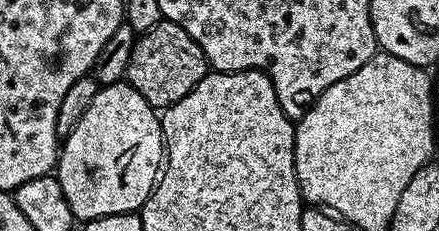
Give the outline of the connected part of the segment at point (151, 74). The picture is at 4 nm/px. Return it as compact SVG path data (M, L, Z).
M166 20L159 22L157 28L149 28L149 32L138 35L133 44L133 56L129 56L126 83L133 87L153 107L166 108L177 104L209 73L209 63L205 52L177 24Z

